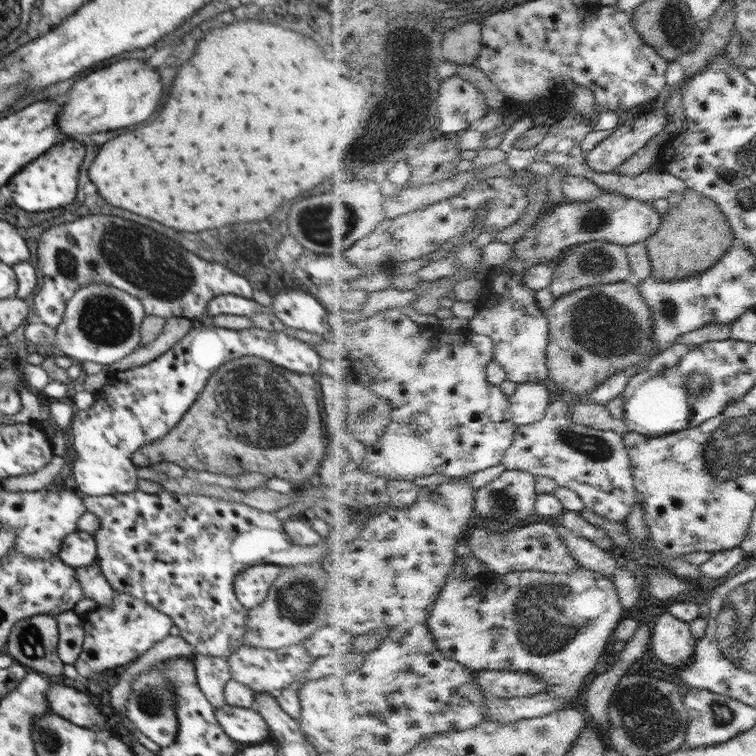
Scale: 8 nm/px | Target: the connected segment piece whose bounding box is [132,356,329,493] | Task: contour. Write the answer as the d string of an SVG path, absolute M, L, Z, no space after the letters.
M262 357L236 358L224 363L208 378L202 393L196 397L196 401L172 431L135 452L133 464L150 467L158 463L173 462L187 470L206 470L230 476L258 472L283 478L297 486L306 484L308 488L312 488L312 493L317 493L317 473L329 441L323 424L321 396L317 376L276 368L262 360Z

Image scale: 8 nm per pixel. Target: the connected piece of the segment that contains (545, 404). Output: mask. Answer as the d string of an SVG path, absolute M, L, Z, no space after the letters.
M545 381L519 384L512 396L512 414L516 424L533 425L541 421L552 404L552 392Z

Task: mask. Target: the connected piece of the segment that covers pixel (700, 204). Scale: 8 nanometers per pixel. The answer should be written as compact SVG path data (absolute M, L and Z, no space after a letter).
M692 188L684 193L681 203L669 209L668 213L663 216L663 220L664 224L660 227L660 231L652 235L646 243L652 259L654 275L664 281L688 279L710 270L720 259L724 258L724 255L728 254L728 251L732 250L737 239L731 221L728 220L718 202L706 195L700 195L700 192Z

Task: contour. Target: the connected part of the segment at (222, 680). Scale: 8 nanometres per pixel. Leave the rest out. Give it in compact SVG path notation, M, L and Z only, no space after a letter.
M195 654L194 665L200 690L214 709L222 708L227 704L224 688L231 679L227 659Z

